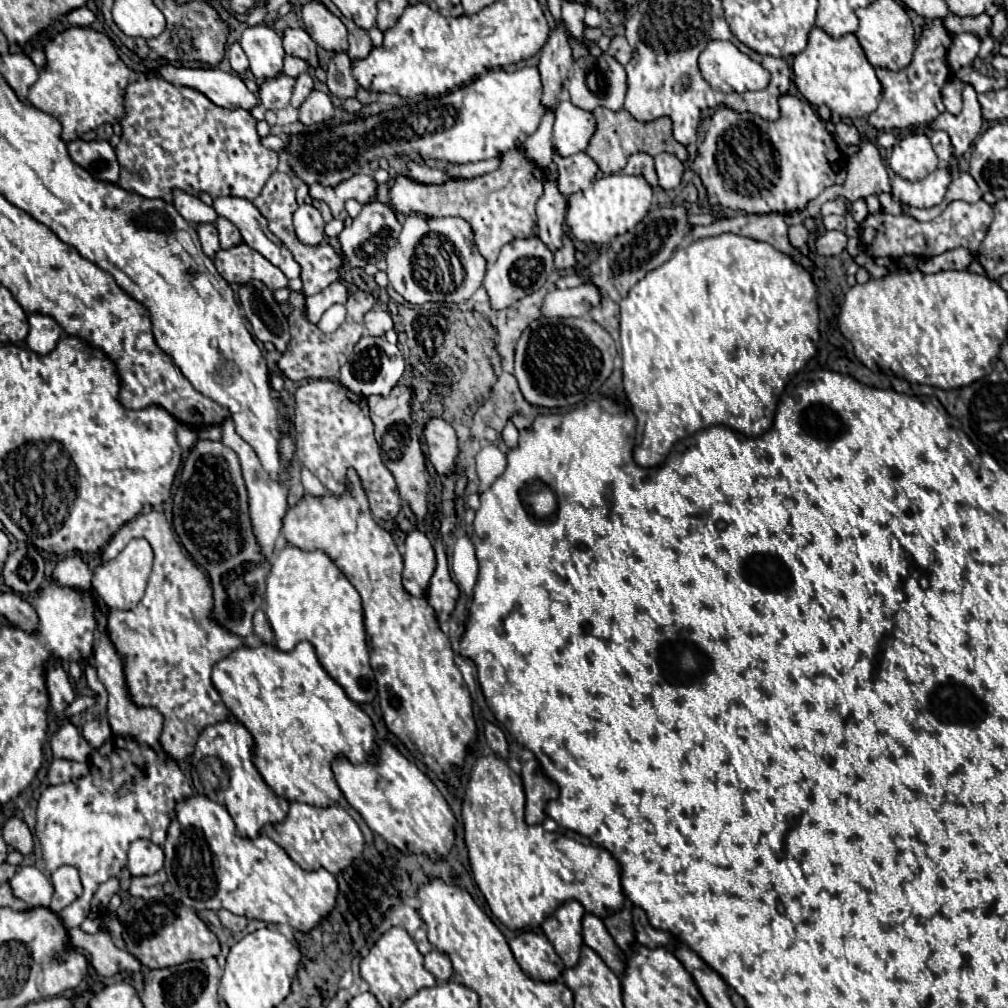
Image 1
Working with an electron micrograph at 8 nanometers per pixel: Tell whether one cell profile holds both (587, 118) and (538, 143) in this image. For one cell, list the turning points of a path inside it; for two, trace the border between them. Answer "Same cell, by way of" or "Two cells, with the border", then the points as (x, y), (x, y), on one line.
Two cells, with the border (555, 155), (553, 152), (552, 143), (555, 110), (557, 109), (557, 104)

